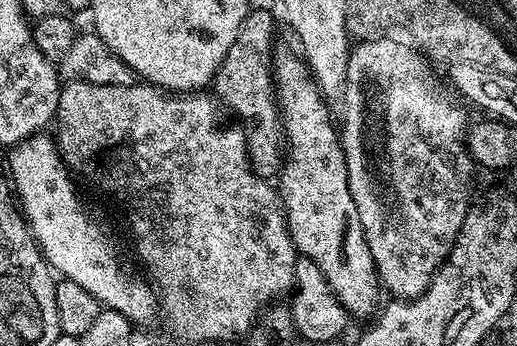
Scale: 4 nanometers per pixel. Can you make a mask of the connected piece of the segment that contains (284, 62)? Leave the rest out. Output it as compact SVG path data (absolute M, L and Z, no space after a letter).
M288 51L275 52L274 82L280 109L280 122L284 125L286 140L286 158L284 166L280 168L278 190L280 202L284 204L284 215L288 218L288 232L297 252L303 258L314 261L318 269L322 269L322 277L326 277L330 289L336 294L341 305L346 308L349 316L375 316L382 303L380 274L376 271L376 262L370 253L366 233L362 229L362 217L358 213L358 205L354 205L354 197L350 193L348 162L344 156L342 135L337 128L336 131L332 128L332 115L328 112L329 100L324 98L320 87L313 81L308 66L296 53L291 55Z

